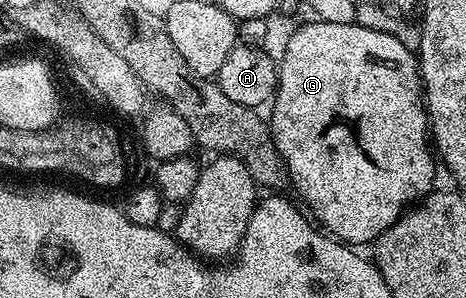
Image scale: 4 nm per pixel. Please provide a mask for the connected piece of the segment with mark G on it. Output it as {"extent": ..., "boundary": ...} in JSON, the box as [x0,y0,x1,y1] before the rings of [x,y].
{"extent":[270,18,437,246],"boundary":[[[317,18],[312,22],[313,24],[302,25],[285,42],[284,57],[279,57],[276,94],[270,104],[272,140],[276,143],[278,154],[284,160],[284,169],[288,172],[291,187],[296,187],[297,194],[304,199],[303,207],[310,213],[311,219],[325,233],[331,234],[335,239],[349,246],[371,245],[398,217],[404,215],[409,206],[415,205],[433,191],[435,185],[432,184],[436,180],[432,171],[435,170],[437,161],[434,159],[434,148],[430,143],[430,123],[428,110],[424,106],[424,86],[420,83],[418,56],[413,49],[411,52],[399,40],[400,36],[395,32],[368,29],[357,22],[343,25]]]}

